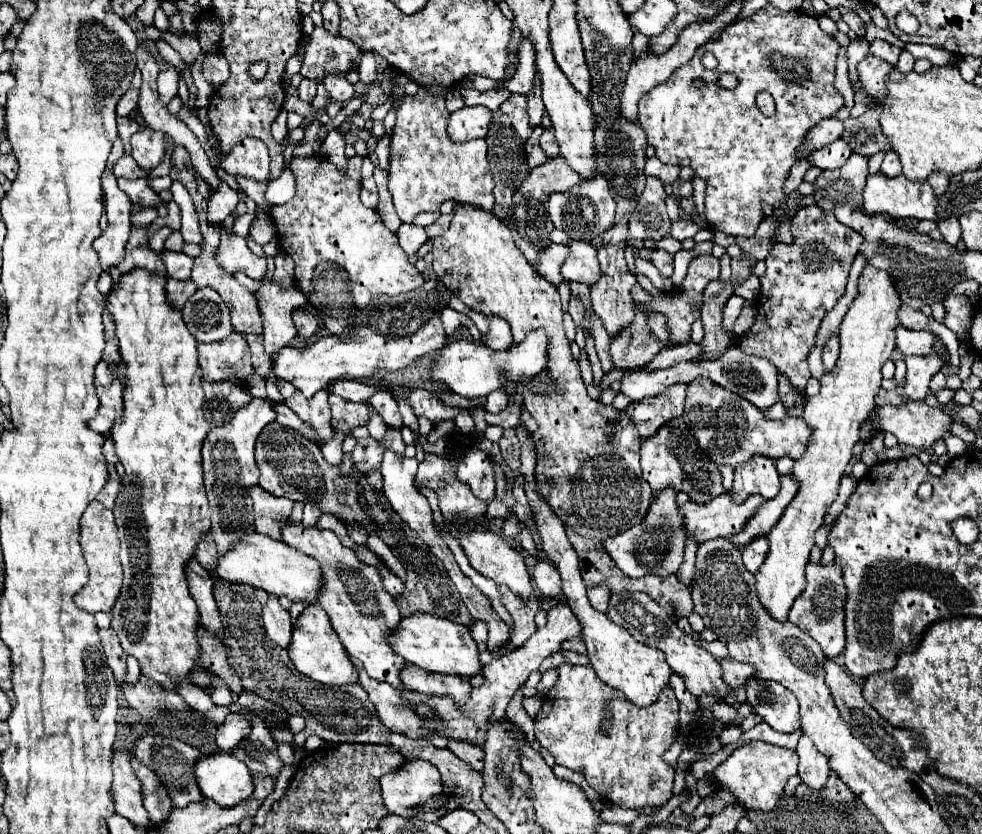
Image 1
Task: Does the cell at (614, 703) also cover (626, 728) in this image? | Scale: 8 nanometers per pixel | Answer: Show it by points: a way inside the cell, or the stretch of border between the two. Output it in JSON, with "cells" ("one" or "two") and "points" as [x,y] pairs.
{"cells":"one","points":[[624,715]]}

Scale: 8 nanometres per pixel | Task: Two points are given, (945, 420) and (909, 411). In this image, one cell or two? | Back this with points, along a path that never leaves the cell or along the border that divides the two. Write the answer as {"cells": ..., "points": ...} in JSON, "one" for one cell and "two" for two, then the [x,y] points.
{"cells":"one","points":[[927,419]]}

